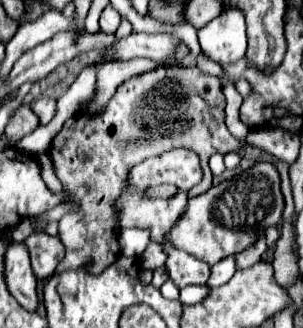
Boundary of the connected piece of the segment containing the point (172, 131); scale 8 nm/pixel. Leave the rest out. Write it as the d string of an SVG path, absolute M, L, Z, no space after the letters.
M194 65L168 67L168 73L166 69L152 69L132 77L116 89L102 113L92 117L76 113L64 123L60 135L56 135L50 145L50 157L56 175L68 193L66 203L76 203L78 207L60 219L58 235L66 245L66 257L56 267L56 273L78 269L80 265L88 265L88 261L92 261L88 273L100 273L100 269L106 269L116 261L120 253L120 227L114 215L114 201L124 189L130 167L176 147L196 151L202 161L204 179L190 189L190 197L198 197L212 187L212 171L208 167L210 155L240 151L246 147L244 141L236 141L226 129L220 79L202 73Z

